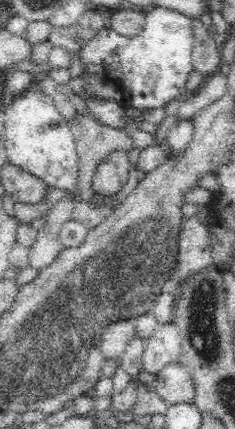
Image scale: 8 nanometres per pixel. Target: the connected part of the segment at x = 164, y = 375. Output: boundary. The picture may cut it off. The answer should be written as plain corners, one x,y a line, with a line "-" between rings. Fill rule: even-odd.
178,361
156,373
155,391
170,406
176,403
193,404
194,383
191,372

